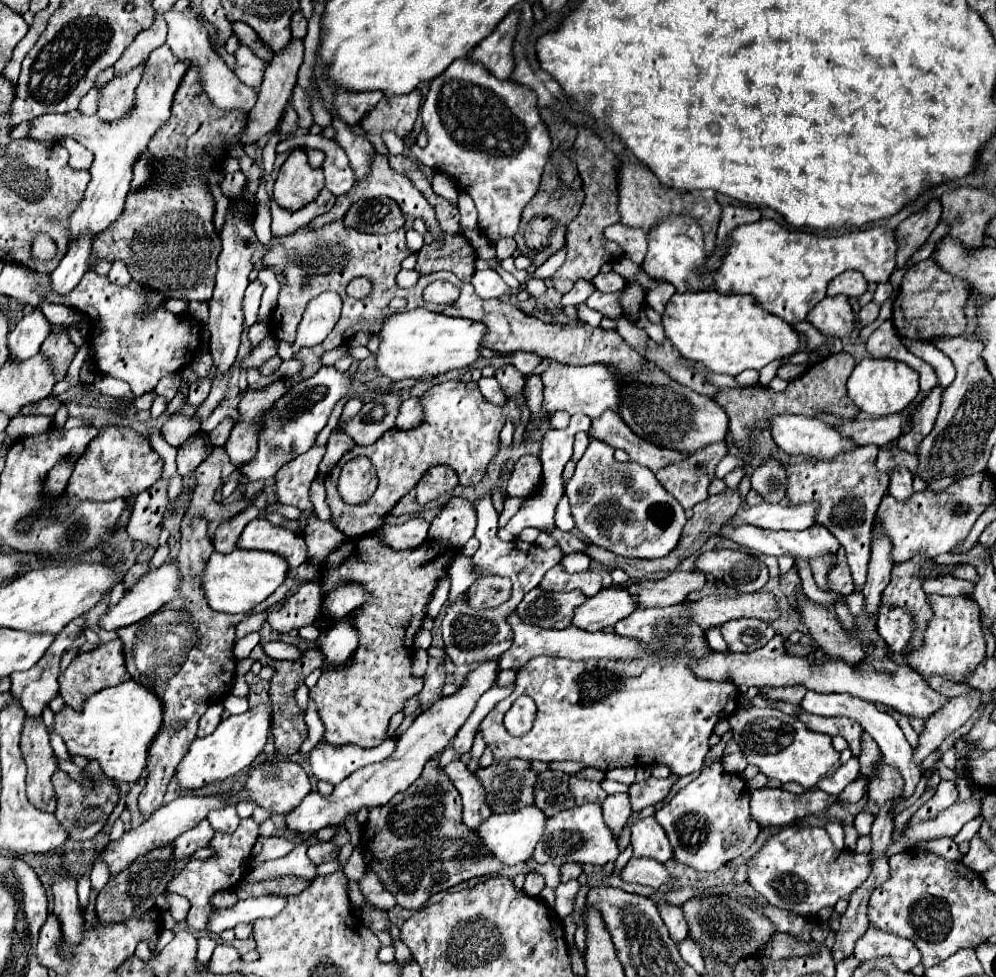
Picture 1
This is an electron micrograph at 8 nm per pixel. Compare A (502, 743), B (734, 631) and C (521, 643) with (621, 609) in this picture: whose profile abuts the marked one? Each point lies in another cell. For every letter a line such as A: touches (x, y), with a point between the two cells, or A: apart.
A: touches (625, 616)
B: apart
C: touches (584, 629)

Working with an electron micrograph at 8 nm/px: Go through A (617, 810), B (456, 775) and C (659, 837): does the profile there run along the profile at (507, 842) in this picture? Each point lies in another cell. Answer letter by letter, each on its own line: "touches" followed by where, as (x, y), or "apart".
A: apart
B: touches (484, 821)
C: apart

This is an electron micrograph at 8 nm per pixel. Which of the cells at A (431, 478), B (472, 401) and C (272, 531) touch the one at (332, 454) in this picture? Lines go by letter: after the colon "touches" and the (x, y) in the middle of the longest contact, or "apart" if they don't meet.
A: apart
B: touches (339, 460)
C: apart

